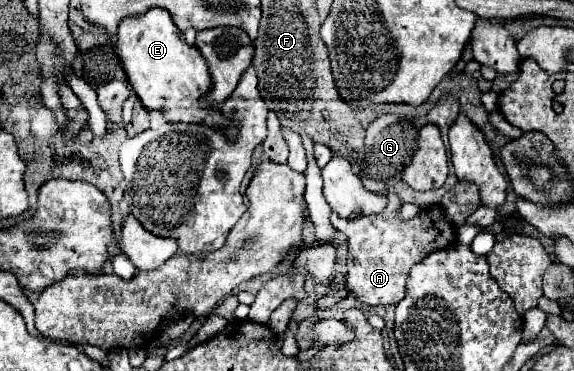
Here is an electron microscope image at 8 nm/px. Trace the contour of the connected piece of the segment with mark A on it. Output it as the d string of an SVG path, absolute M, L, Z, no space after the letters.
M388 193L388 207L378 215L356 217L352 221L346 221L346 219L340 219L338 215L332 215L330 221L338 231L346 233L346 237L348 237L350 251L348 251L346 287L366 305L396 305L404 297L404 283L406 283L410 267L420 263L428 253L432 253L436 249L444 249L456 241L454 227L446 221L440 207L428 207L412 221L402 221L400 219L400 199L394 193Z

